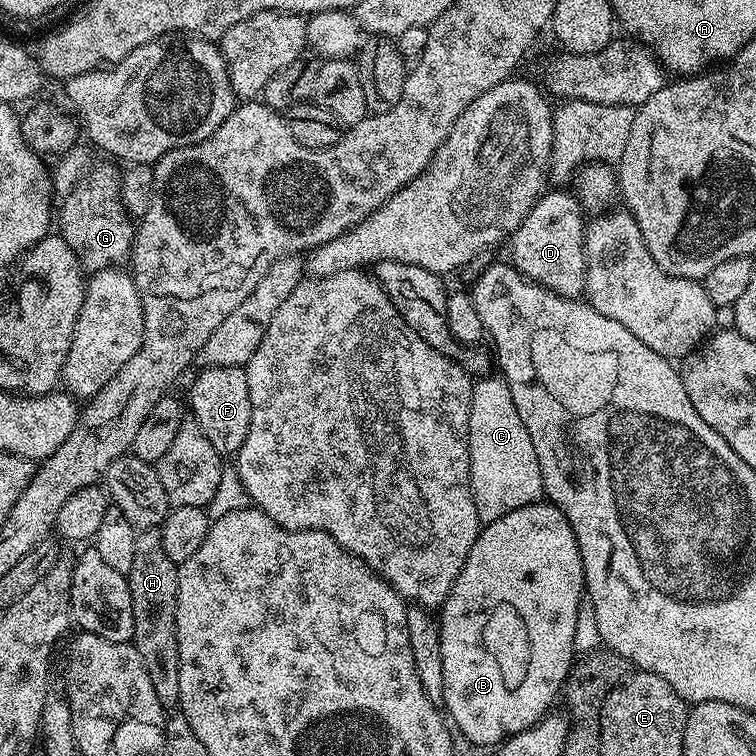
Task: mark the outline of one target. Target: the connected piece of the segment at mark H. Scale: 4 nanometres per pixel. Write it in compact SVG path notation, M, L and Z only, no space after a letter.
M141 528L134 538L134 566L126 573L130 586L130 606L134 606L134 634L131 643L136 645L150 674L150 683L154 685L154 694L165 709L172 710L179 705L178 690L178 638L176 637L176 607L178 606L177 564L170 562L166 550L162 547L162 534L159 528Z

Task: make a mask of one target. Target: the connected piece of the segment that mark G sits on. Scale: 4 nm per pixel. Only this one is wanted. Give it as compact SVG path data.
M93 163L84 173L84 177L66 193L63 197L64 205L61 208L59 205L58 208L58 235L64 239L66 246L70 246L70 250L74 250L80 267L88 274L123 265L131 257L132 243L136 241L136 224L120 201L122 172L119 167L115 168L117 167L115 163L112 164Z

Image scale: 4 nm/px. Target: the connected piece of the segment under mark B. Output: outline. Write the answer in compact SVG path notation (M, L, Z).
M547 502L531 504L530 506L522 506L522 510L510 510L510 514L497 520L487 521L481 527L474 546L470 546L470 554L466 554L466 562L446 598L446 602L441 604L438 609L440 645L442 646L442 682L444 683L442 704L446 709L447 719L454 725L455 731L459 735L461 732L472 744L499 746L514 734L539 724L540 719L548 715L550 709L555 705L552 703L558 700L561 695L564 679L568 677L568 671L571 670L574 663L574 653L576 652L574 630L578 626L580 601L585 599L585 596L582 554L578 550L574 530L570 526L566 514L562 514L562 510L558 510Z

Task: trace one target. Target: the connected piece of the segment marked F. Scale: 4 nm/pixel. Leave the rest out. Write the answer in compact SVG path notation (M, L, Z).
M206 368L197 373L196 381L192 384L191 415L202 426L206 438L210 438L210 446L214 446L221 457L231 457L240 451L250 430L252 407L246 371L244 368Z

